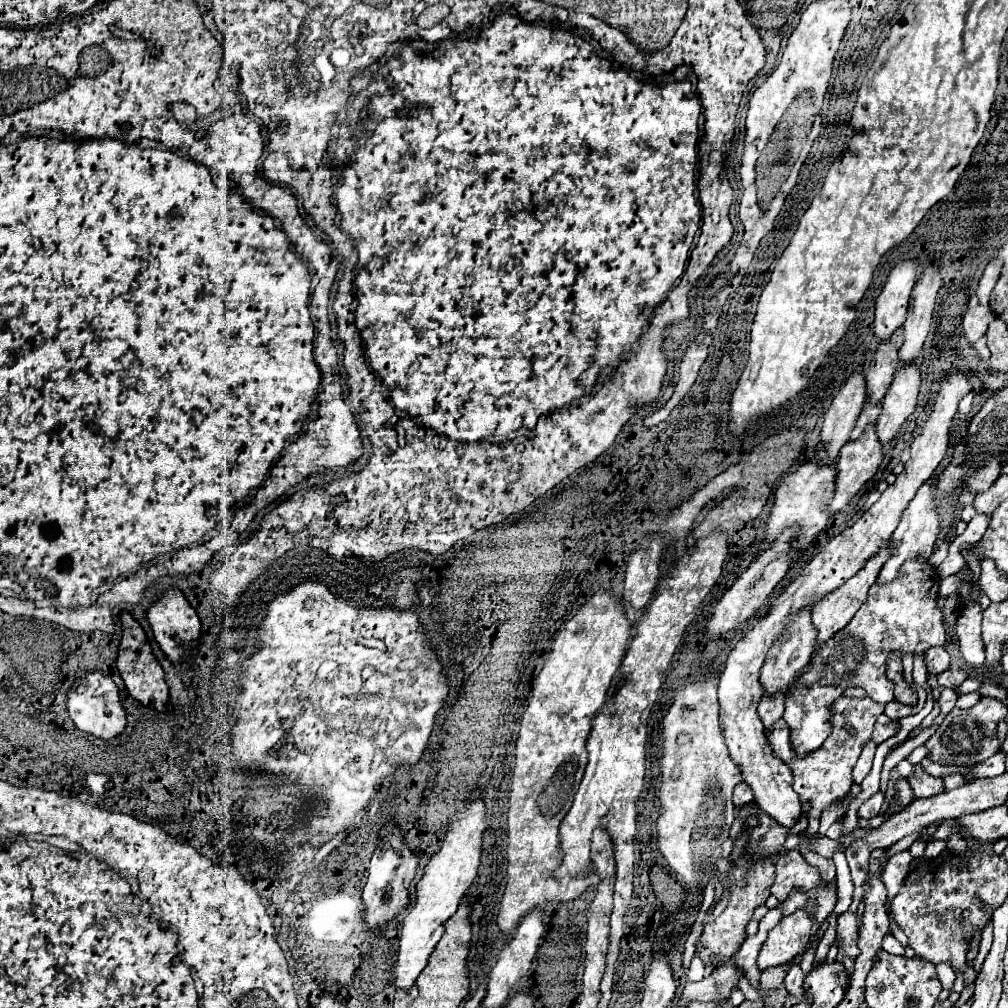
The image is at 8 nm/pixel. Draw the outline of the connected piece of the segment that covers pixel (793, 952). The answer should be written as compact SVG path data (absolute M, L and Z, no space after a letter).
M800 908L782 918L770 932L758 954L758 968L766 970L778 962L792 962L806 948L812 934L812 918Z

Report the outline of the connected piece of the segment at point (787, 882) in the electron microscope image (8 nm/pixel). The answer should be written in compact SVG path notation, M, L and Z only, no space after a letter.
M790 850L780 854L776 860L776 878L770 892L784 902L792 890L810 892L820 884L820 874L814 866L810 866L798 850Z

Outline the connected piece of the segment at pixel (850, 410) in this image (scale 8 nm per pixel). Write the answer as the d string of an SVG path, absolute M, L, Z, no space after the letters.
M862 370L850 374L834 396L822 426L822 444L818 446L820 462L832 462L840 448L850 440L850 432L866 400L866 378Z

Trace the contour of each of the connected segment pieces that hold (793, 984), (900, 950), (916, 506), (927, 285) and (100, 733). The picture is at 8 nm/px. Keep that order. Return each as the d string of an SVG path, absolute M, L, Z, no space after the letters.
M794 962L794 964L790 966L784 982L786 982L786 990L788 990L790 994L800 994L802 982L804 982L804 972L802 972L802 968L800 968L798 962Z
M886 935L882 942L883 950L894 955L904 955L904 947L892 935Z
M928 480L924 482L916 496L912 498L912 502L908 504L908 508L904 510L902 514L902 520L896 528L896 532L892 534L892 556L886 560L886 564L882 566L880 570L880 576L878 576L878 582L892 582L892 578L896 578L900 566L906 562L906 558L924 558L928 560L930 554L932 554L932 546L934 542L938 540L940 536L940 530L942 530L942 520L940 520L940 514L936 510L936 494L934 494L934 486L932 486L934 480Z
M928 266L916 280L910 296L910 310L904 322L904 344L900 348L900 364L908 364L922 354L922 344L930 332L934 304L942 288L942 276L936 266Z
M100 672L86 674L80 680L80 684L70 690L70 694L68 694L68 714L82 732L88 732L88 734L92 734L100 740L112 740L112 738L120 736L126 728L126 712L120 704L120 690L112 682L112 678L108 678Z

